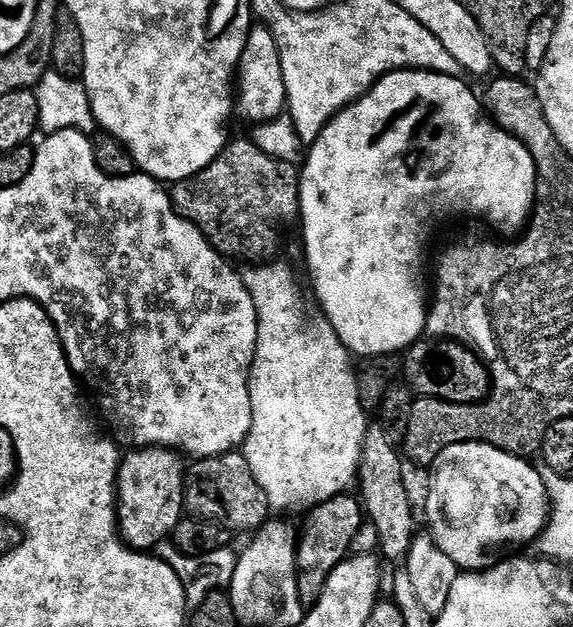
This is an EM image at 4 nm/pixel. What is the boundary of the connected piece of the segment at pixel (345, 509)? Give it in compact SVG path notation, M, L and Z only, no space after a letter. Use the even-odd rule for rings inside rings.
M352 494L335 496L324 504L317 504L311 509L312 514L308 518L308 537L302 540L302 559L299 561L299 588L301 593L319 593L328 576L336 568L341 560L345 559L353 551L352 543L360 532L364 520L366 524L366 512L361 501Z

